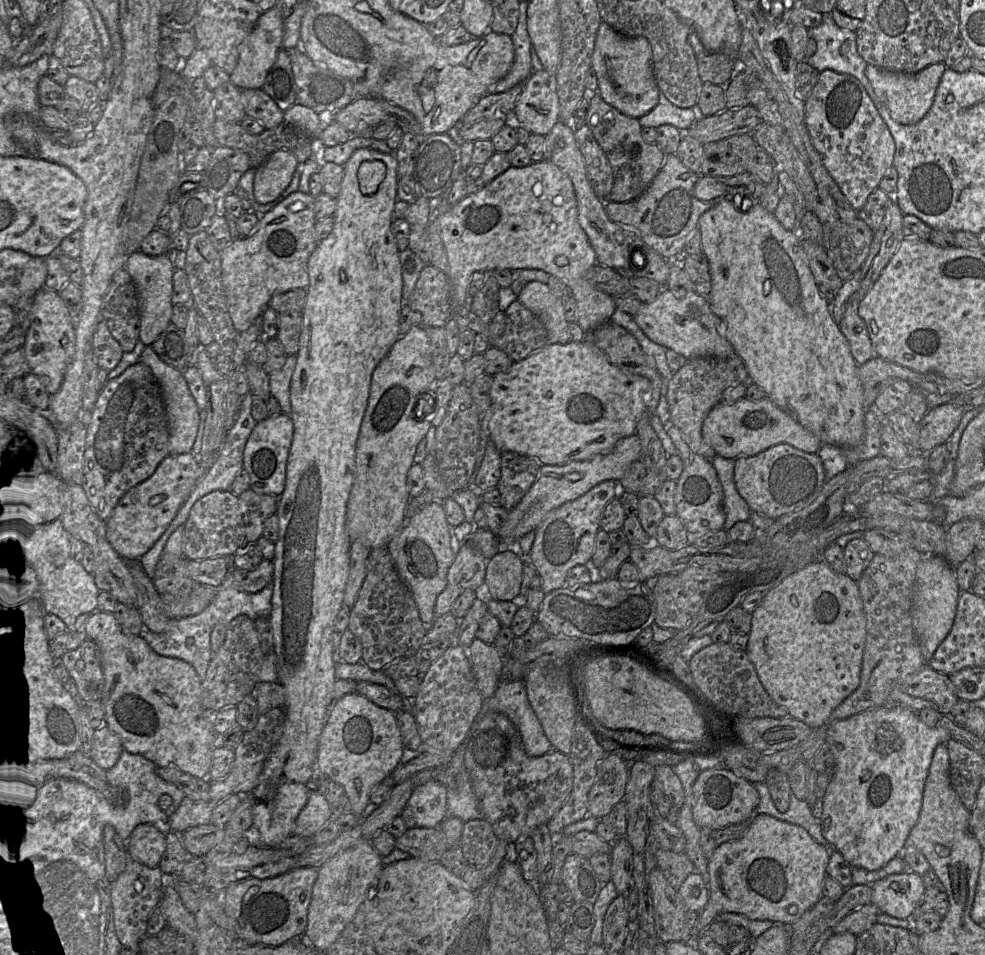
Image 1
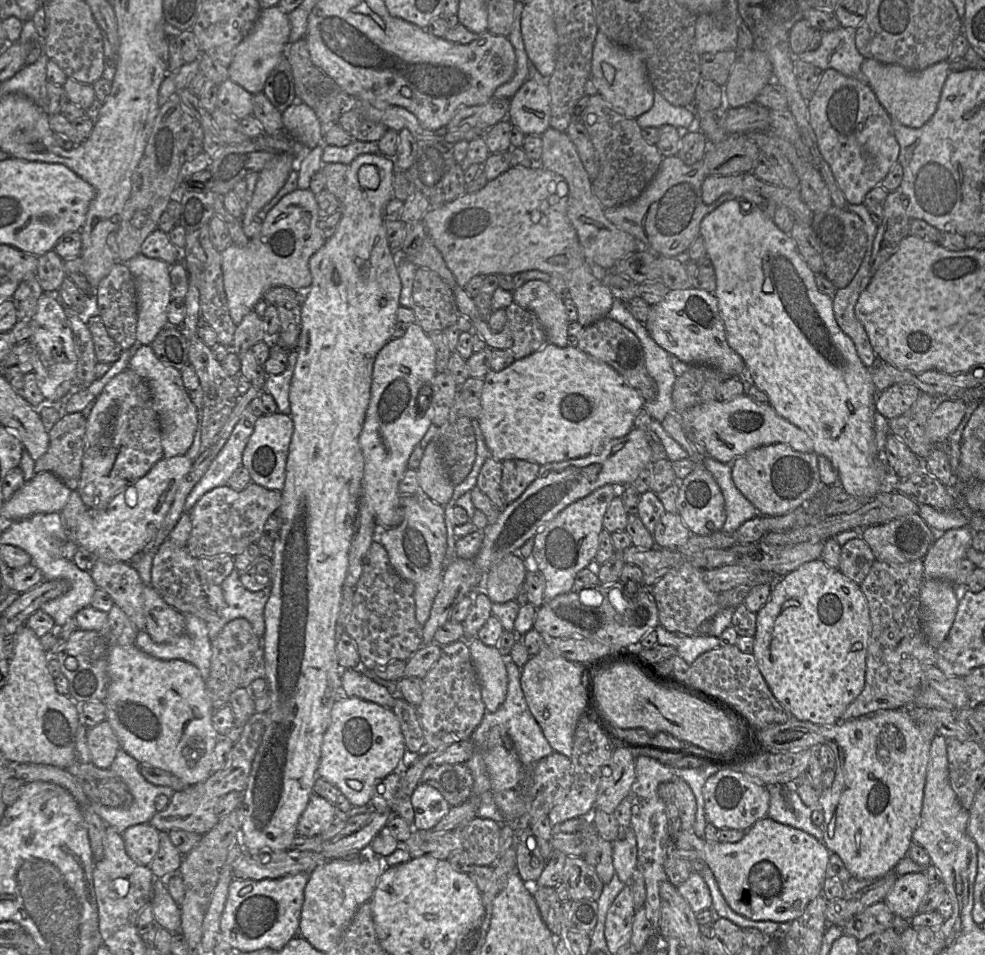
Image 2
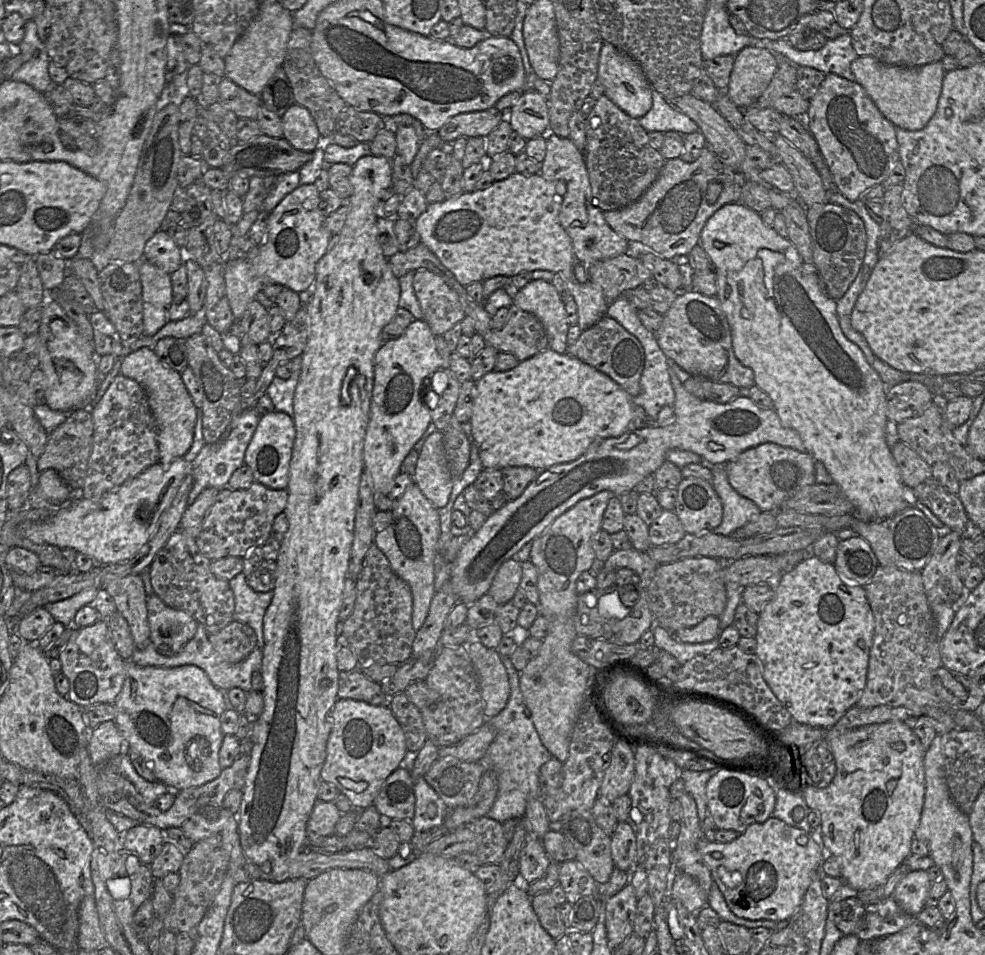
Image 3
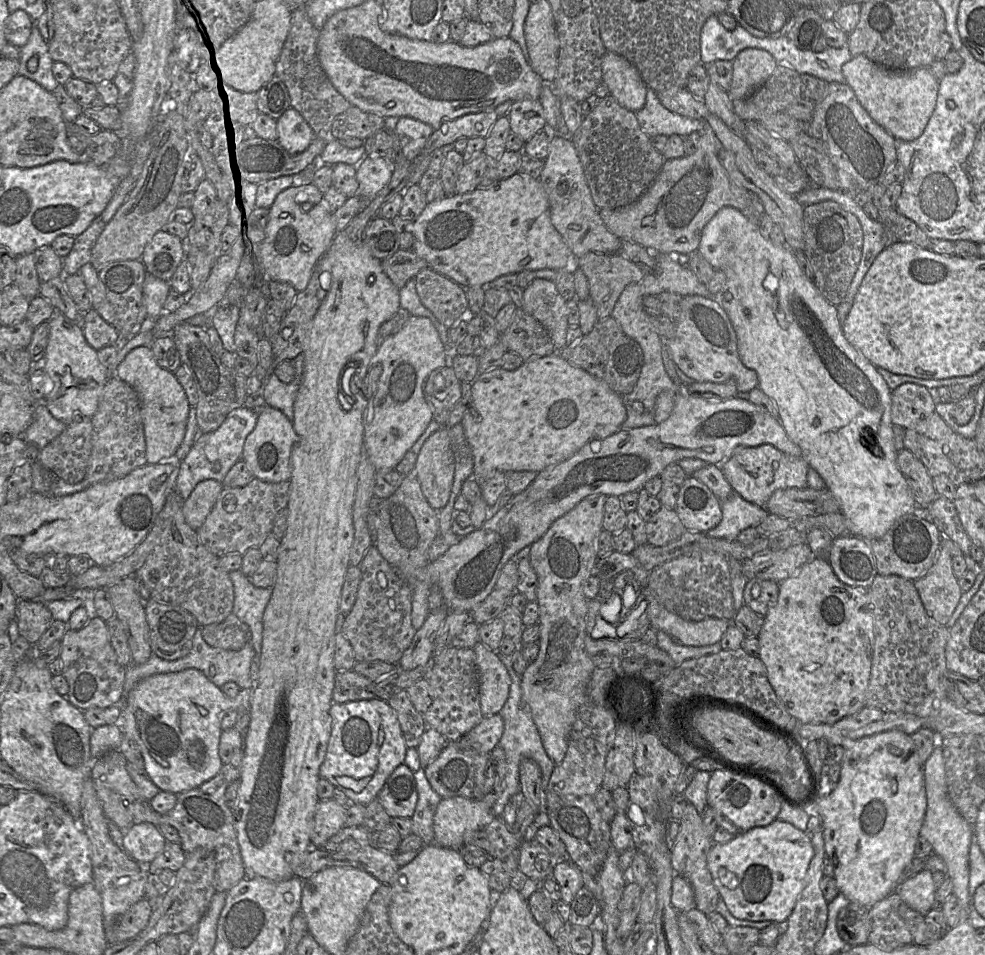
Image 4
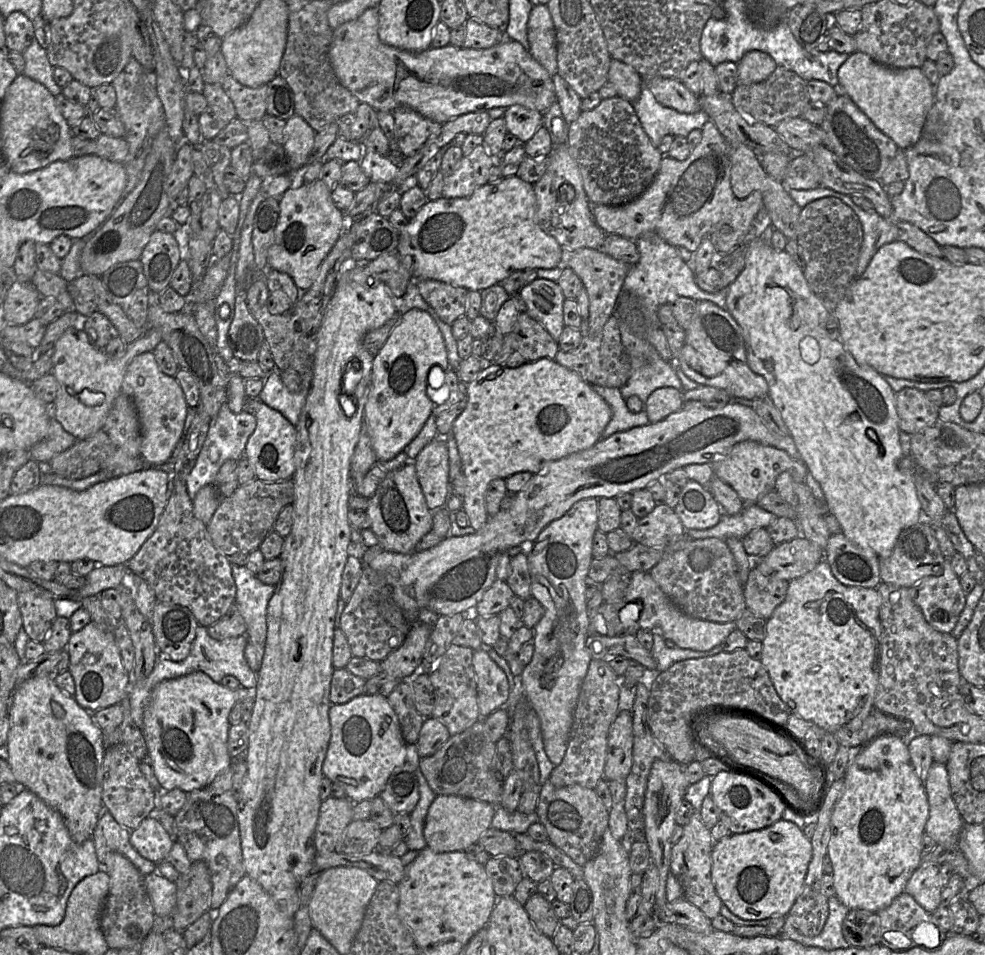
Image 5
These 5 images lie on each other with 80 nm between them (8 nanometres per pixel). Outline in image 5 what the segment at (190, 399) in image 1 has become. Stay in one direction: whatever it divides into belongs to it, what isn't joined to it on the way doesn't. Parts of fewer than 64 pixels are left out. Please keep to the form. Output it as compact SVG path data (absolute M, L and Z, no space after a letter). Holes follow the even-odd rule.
M152 352L135 356L126 367L121 392L130 396L137 408L142 436L141 454L148 466L167 462L183 434L188 405L175 379L158 367Z

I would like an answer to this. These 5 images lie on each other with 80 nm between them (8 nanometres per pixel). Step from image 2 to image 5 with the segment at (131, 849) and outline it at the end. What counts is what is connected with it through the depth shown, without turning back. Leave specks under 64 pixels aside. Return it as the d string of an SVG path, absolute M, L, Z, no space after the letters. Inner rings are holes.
M146 817L130 832L130 843L143 858L159 864L170 853L174 840L158 820Z

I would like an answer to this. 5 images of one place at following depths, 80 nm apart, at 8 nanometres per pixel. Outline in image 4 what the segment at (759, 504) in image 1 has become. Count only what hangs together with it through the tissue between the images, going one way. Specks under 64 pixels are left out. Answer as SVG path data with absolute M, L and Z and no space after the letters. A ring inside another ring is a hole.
M770 444L738 446L721 465L721 471L733 491L760 507L765 507L778 489L806 488L808 469L809 465L802 456L789 455Z

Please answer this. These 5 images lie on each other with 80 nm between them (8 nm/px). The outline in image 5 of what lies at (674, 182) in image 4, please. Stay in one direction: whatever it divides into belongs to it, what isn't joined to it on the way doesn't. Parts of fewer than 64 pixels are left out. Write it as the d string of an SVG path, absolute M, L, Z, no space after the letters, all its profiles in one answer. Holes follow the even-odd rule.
M712 121L701 128L701 140L689 156L678 161L668 156L661 160L659 169L646 190L635 200L623 206L591 204L596 224L607 234L615 234L636 240L644 234L656 234L662 240L676 248L685 248L694 254L702 240L708 237L713 243L717 255L731 253L744 246L750 237L750 231L757 213L764 208L762 194L752 191L745 199L737 199L731 189L730 144L718 131Z

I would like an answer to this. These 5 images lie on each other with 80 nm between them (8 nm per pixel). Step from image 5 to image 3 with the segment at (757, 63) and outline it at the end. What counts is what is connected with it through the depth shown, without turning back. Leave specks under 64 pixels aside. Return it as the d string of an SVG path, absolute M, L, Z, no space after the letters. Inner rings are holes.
M756 47L742 49L735 56L728 96L739 108L748 108L766 90L777 69L778 61L773 52Z

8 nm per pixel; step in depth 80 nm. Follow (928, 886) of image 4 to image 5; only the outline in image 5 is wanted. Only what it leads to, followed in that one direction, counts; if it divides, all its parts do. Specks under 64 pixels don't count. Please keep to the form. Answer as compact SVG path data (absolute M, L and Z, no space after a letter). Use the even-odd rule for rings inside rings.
M922 863L909 878L904 892L911 895L927 912L933 913L940 905L941 890L938 867L934 863Z

